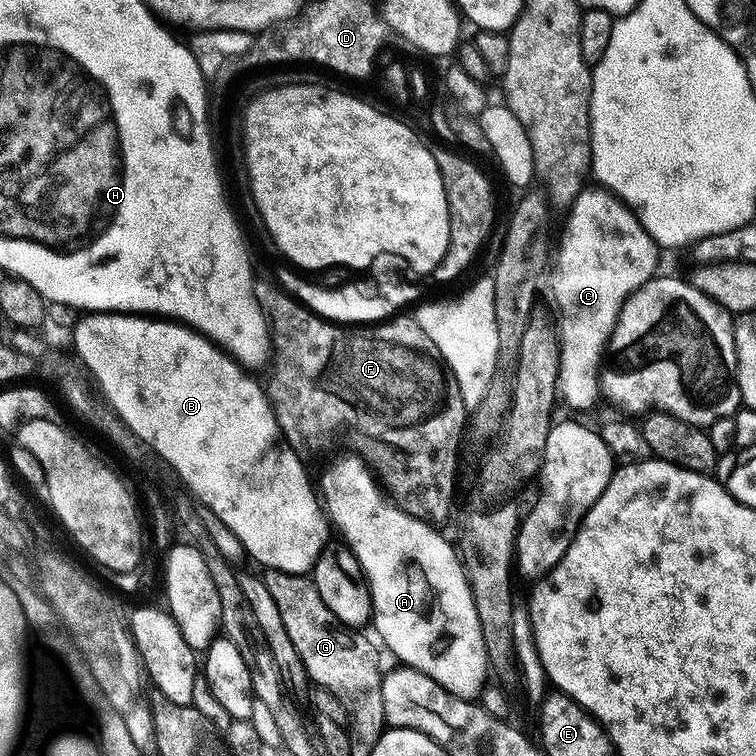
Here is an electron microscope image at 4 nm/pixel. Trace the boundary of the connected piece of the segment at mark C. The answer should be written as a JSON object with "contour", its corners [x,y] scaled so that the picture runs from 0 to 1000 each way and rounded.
{"contour":[[[784,246],[783,250],[779,247],[776,253],[769,251],[762,263],[757,266],[754,274],[750,276],[751,292],[746,296],[746,313],[739,313],[738,327],[733,333],[733,343],[728,349],[728,358],[722,365],[722,386],[730,390],[730,402],[735,406],[735,426],[733,425],[734,438],[738,440],[738,451],[741,460],[741,492],[739,492],[739,509],[738,509],[738,524],[742,530],[746,529],[757,540],[763,540],[765,544],[772,545],[776,540],[783,540],[788,534],[788,528],[795,528],[796,515],[794,511],[794,493],[796,491],[796,483],[802,476],[802,462],[806,450],[810,447],[810,438],[815,435],[815,427],[820,419],[820,411],[823,405],[833,394],[833,389],[839,389],[847,382],[847,380],[857,370],[864,369],[869,364],[870,356],[868,356],[868,348],[873,344],[876,337],[874,329],[868,321],[860,315],[856,300],[844,294],[841,284],[828,274],[825,269],[811,259],[803,250]]]}

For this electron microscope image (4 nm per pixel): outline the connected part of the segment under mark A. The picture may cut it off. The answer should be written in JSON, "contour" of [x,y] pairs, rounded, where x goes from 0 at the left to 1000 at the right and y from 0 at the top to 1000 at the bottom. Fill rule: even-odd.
{"contour":[[[459,601],[460,603],[450,603],[440,614],[434,614],[429,619],[429,626],[423,630],[423,640],[421,635],[421,655],[426,663],[426,671],[437,689],[438,697],[450,702],[448,713],[460,721],[460,726],[468,733],[468,738],[474,738],[474,749],[479,749],[481,762],[487,766],[487,779],[489,780],[489,791],[492,792],[492,817],[491,829],[497,829],[497,836],[503,840],[501,851],[515,857],[521,866],[525,868],[530,880],[553,886],[558,892],[563,892],[569,897],[574,897],[574,902],[579,902],[579,907],[585,907],[590,913],[595,913],[595,918],[601,918],[612,926],[628,927],[634,922],[635,914],[640,910],[643,901],[648,894],[648,882],[643,862],[643,849],[639,848],[638,828],[634,825],[632,810],[628,806],[627,791],[623,786],[623,778],[619,774],[618,759],[614,757],[614,749],[610,746],[610,738],[604,726],[565,688],[556,688],[552,683],[544,683],[540,676],[529,671],[528,667],[516,660],[515,652],[505,644],[504,636],[499,634],[487,612],[474,601]]]}

